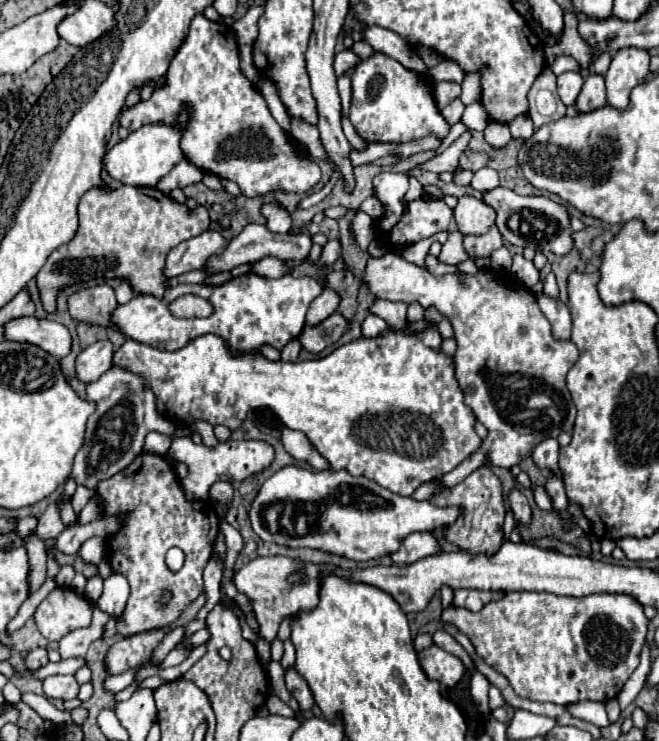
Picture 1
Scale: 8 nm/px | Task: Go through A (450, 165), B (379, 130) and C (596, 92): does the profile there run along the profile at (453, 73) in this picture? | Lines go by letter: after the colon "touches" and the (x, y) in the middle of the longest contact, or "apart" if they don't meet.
A: apart
B: touches (430, 78)
C: apart

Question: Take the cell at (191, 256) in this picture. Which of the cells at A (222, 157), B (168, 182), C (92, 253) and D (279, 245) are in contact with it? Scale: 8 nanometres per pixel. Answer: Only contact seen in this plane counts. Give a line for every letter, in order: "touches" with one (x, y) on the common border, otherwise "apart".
A: apart
B: apart
C: touches (174, 247)
D: touches (215, 255)

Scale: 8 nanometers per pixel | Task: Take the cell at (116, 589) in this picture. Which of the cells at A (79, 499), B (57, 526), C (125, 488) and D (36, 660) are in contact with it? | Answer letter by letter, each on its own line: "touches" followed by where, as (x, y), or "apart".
A: apart
B: apart
C: touches (126, 600)
D: apart

